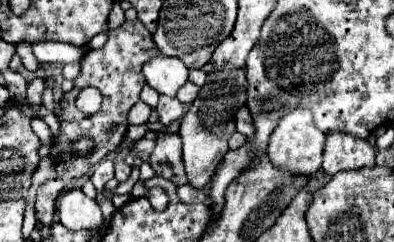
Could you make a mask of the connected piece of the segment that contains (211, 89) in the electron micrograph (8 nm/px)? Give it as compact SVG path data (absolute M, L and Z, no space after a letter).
M227 64L217 70L211 70L207 72L207 82L205 86L201 86L197 100L181 118L179 136L183 140L183 162L191 186L203 188L215 174L225 152L229 150L227 142L235 134L235 114L239 108L247 104L245 90L247 90L245 68L235 68Z

